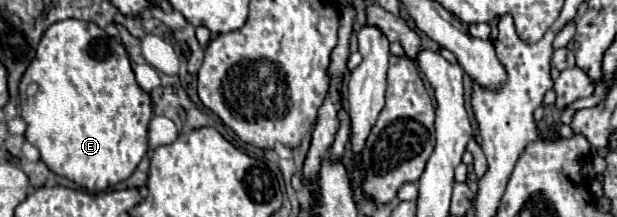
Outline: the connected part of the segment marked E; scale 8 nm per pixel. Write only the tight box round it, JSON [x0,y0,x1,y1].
[21,20,153,192]

